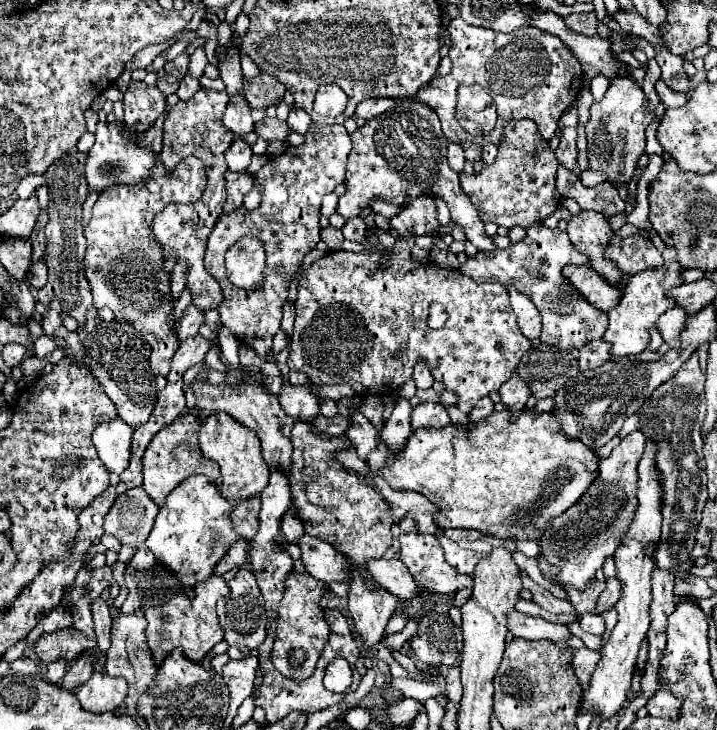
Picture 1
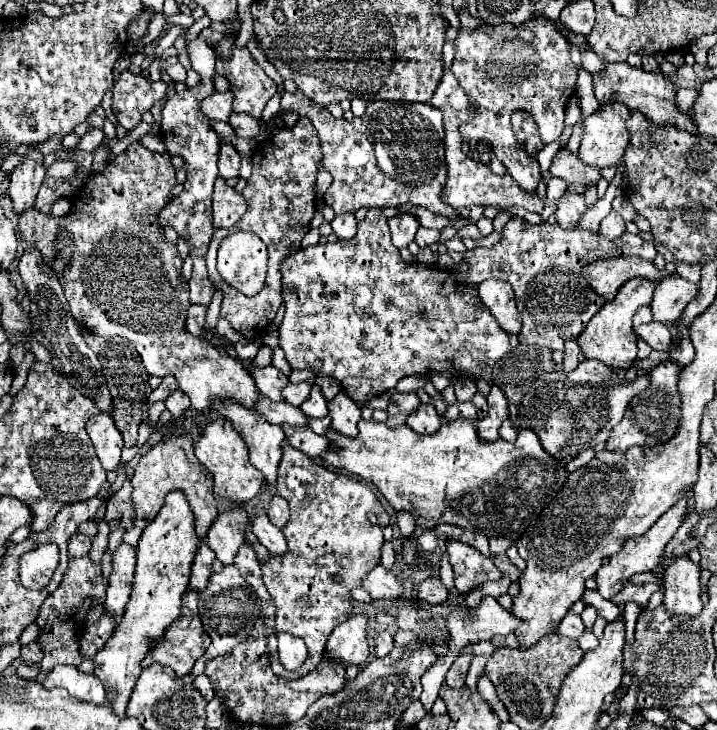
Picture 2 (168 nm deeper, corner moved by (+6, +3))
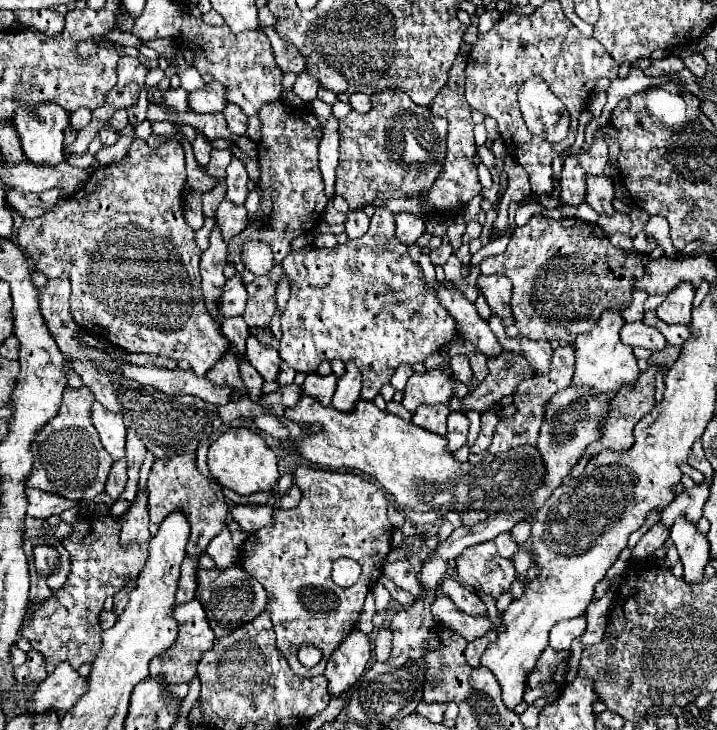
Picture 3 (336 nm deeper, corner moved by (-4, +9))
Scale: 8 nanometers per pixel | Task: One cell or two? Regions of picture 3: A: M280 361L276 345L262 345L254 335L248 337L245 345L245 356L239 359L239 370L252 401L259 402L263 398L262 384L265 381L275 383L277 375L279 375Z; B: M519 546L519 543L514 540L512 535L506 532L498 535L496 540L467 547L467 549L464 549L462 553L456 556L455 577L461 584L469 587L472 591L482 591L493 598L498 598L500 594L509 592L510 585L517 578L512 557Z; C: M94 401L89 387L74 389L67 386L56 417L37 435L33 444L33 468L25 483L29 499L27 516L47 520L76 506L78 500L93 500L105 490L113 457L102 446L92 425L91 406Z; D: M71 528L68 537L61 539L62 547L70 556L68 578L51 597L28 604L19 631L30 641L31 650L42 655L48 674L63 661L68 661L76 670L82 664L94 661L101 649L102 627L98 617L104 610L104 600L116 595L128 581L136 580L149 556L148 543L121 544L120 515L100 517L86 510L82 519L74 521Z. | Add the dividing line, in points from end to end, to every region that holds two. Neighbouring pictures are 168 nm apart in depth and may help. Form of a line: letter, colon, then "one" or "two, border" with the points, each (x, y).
A: two, border (243, 358), (251, 364), (264, 381)
B: two, border (495, 540), (494, 544), (497, 552), (502, 556), (511, 558)
C: two, border (27, 488), (32, 487), (55, 492), (67, 498), (77, 500)
D: one

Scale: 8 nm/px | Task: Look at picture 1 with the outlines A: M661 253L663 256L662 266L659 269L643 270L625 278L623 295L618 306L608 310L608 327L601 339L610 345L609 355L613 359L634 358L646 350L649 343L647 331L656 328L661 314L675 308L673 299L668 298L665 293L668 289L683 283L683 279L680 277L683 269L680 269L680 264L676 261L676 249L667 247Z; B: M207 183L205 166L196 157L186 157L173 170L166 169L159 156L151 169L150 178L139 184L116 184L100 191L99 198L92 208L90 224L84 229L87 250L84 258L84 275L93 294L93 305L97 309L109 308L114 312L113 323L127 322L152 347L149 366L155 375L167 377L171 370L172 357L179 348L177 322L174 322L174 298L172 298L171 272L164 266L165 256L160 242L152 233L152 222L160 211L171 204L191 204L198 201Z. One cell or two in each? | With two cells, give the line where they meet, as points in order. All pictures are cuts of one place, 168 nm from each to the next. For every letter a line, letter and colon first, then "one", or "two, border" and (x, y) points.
A: one
B: one

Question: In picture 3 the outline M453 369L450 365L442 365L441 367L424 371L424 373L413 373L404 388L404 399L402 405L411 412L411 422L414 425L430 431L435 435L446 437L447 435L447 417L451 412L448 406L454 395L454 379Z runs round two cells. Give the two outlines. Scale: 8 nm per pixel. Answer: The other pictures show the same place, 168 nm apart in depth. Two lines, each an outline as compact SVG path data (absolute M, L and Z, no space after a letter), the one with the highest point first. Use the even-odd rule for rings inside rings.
M450 365L413 373L404 388L402 405L414 414L420 405L448 404L454 395L453 369Z
M448 404L420 405L410 421L430 433L446 437L447 417L450 412Z

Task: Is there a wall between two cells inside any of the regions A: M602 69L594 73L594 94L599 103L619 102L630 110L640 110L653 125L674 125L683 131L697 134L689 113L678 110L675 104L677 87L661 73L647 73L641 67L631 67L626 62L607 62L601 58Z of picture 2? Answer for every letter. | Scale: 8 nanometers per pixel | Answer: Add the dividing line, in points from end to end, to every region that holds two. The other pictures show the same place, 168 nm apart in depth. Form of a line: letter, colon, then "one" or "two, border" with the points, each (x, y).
A: one

